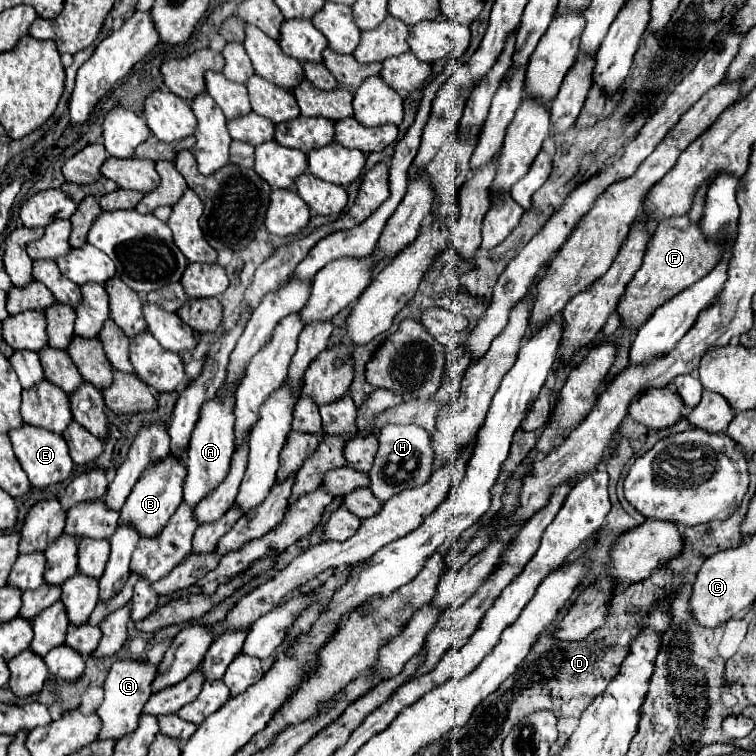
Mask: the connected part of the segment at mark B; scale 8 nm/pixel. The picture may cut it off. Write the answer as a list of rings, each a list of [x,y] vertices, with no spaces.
[[[167,456],[157,468],[149,468],[145,476],[137,482],[137,488],[129,494],[129,500],[119,512],[119,526],[129,524],[133,526],[141,538],[155,538],[165,528],[167,520],[173,516],[177,506],[181,504],[181,480],[185,480],[185,464],[181,460],[173,460],[173,456]]]

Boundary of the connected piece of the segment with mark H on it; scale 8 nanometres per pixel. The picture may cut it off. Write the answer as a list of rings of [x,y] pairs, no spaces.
[[[387,424],[379,430],[379,452],[375,456],[373,468],[369,472],[371,476],[371,492],[377,500],[387,502],[391,496],[395,496],[401,488],[415,488],[429,482],[433,474],[433,460],[435,452],[431,446],[429,432],[417,424]]]

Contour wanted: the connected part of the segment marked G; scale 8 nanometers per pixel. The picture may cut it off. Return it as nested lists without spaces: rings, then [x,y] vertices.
[[[121,660],[111,666],[109,676],[103,684],[105,702],[97,708],[97,716],[101,718],[101,730],[97,734],[97,740],[107,740],[107,738],[121,740],[137,728],[141,708],[151,696],[151,680],[155,680],[155,672],[157,666],[145,662],[131,662],[131,660]]]

